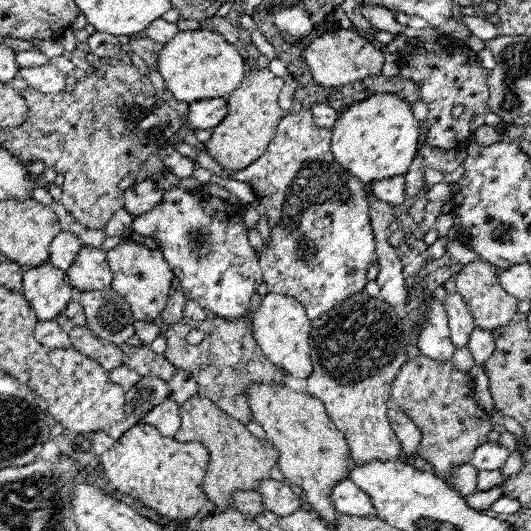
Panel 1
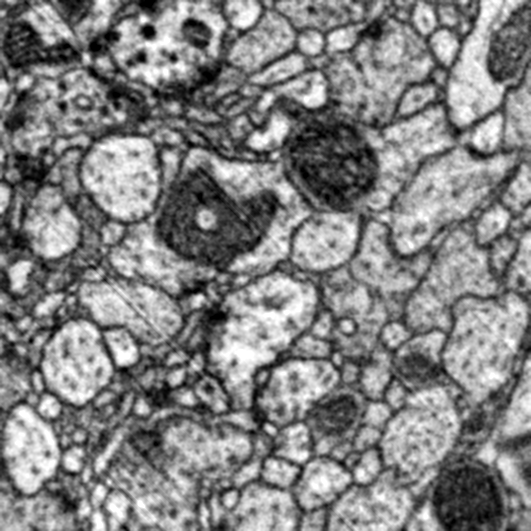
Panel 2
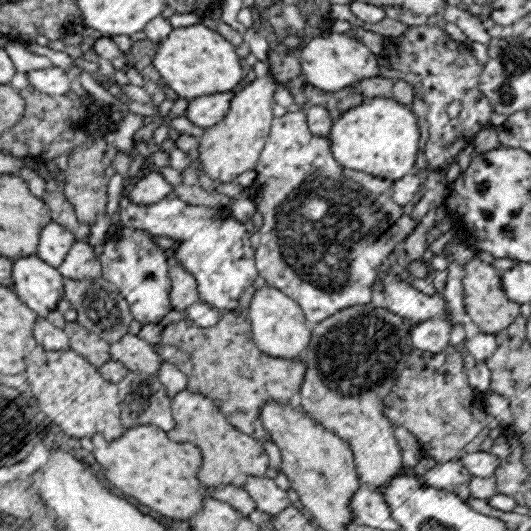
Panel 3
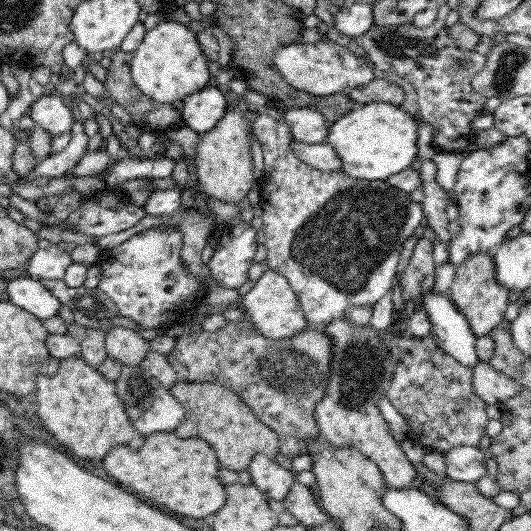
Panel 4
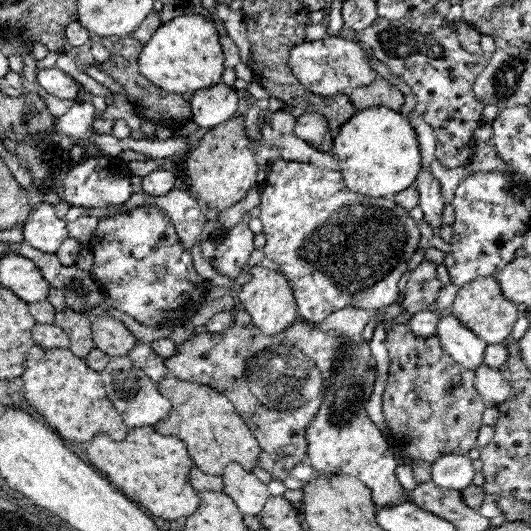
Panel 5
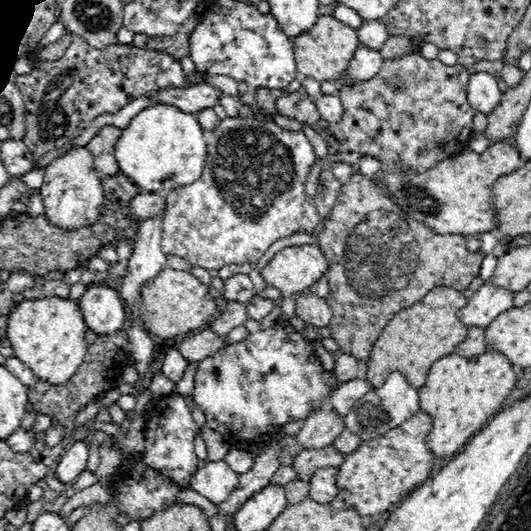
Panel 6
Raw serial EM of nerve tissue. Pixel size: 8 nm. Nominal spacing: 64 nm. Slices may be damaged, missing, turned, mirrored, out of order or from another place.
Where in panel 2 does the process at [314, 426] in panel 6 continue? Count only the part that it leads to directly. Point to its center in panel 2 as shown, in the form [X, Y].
[376, 373]

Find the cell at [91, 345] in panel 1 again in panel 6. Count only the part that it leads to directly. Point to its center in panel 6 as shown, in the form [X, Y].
[306, 464]

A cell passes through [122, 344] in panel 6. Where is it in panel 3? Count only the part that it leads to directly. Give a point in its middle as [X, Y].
[142, 52]

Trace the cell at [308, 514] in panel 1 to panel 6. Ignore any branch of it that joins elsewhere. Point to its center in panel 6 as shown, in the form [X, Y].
[515, 268]

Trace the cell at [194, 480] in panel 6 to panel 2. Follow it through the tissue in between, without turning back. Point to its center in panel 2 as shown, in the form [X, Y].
[279, 472]

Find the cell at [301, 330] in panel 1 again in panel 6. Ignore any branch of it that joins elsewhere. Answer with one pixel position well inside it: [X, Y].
[292, 272]

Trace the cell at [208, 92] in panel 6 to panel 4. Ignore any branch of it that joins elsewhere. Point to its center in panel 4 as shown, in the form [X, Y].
[433, 206]

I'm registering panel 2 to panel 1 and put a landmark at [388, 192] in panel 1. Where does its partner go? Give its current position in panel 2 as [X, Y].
[174, 156]

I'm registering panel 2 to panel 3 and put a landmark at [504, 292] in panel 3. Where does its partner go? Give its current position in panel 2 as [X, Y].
[255, 26]

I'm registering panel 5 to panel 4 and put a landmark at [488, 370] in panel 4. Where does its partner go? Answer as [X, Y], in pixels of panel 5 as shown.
[493, 375]

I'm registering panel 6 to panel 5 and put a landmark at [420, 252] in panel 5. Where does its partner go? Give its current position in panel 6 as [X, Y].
[261, 110]

